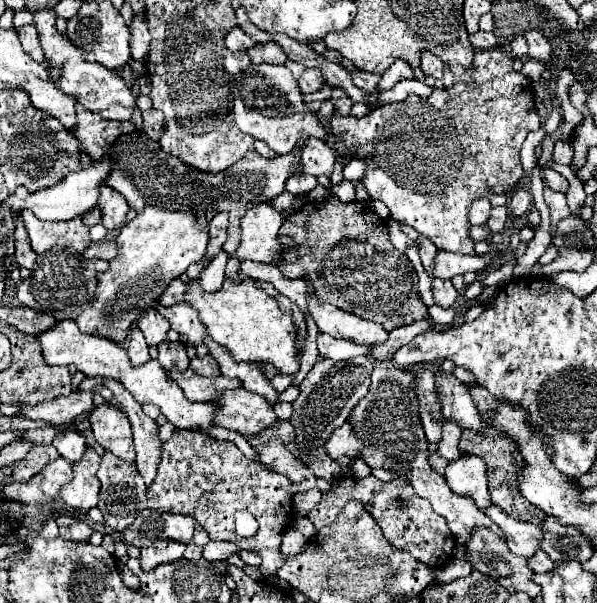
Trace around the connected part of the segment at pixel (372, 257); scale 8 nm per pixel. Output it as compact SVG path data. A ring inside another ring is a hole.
M329 195L321 203L307 201L303 207L299 207L293 215L285 219L285 223L281 225L281 233L291 235L299 243L297 251L283 253L283 259L279 259L277 265L281 273L291 279L307 277L313 289L317 291L317 297L321 297L321 301L329 301L335 307L355 313L361 319L379 323L387 331L409 325L427 315L427 305L421 301L417 287L419 277L411 261L391 245L385 219L381 219L369 203L343 203L333 195Z

